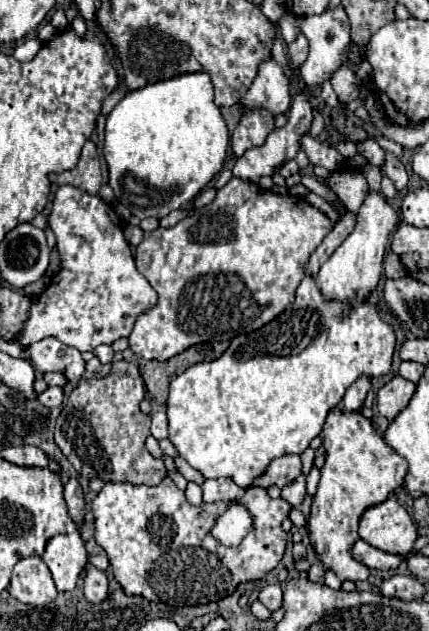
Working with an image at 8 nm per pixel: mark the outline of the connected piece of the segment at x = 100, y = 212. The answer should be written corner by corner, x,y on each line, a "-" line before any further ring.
63,185
57,189
53,199
49,227
57,237
61,271
53,277
51,285
33,301
31,315
25,323
25,329
17,337
17,343
29,347
31,343
41,341
45,337
57,337
61,343
71,345
83,353
93,351
99,345
113,345
121,337
129,337
139,315
157,305
157,293
135,267
119,215
101,197
89,195
87,191
81,191
77,187

